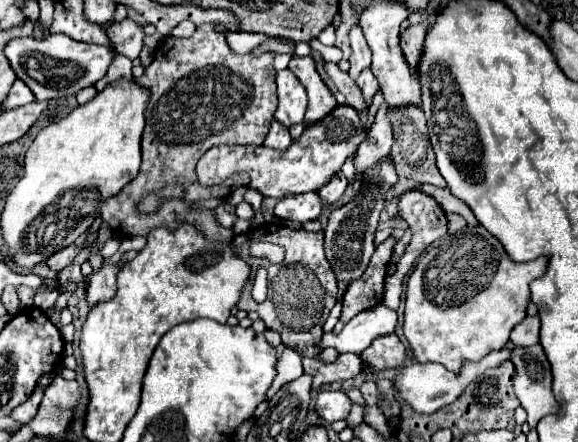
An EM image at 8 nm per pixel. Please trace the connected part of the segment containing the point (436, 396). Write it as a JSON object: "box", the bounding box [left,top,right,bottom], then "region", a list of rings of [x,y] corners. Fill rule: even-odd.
{"box":[393,348,513,414],"region":[[[501,348],[501,350],[489,352],[489,354],[483,356],[479,362],[469,362],[469,360],[467,360],[467,362],[463,362],[459,376],[453,374],[451,370],[447,370],[443,364],[437,364],[437,362],[427,362],[427,364],[413,362],[413,364],[401,368],[401,372],[399,372],[397,378],[393,380],[393,384],[395,384],[395,388],[399,388],[403,400],[407,400],[407,404],[411,404],[417,412],[431,414],[431,412],[439,410],[441,406],[455,402],[455,400],[463,394],[463,390],[465,390],[475,378],[479,378],[485,370],[497,368],[497,366],[501,366],[503,362],[511,360],[511,352],[513,352],[511,348]]]}

